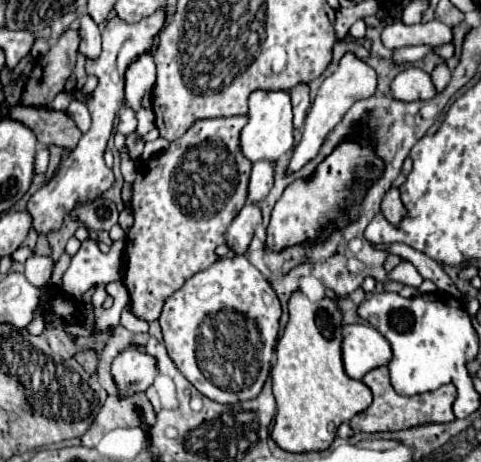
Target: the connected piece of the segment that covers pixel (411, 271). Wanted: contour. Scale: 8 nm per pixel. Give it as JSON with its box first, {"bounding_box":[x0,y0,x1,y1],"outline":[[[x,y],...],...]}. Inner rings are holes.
{"bounding_box":[389,262,423,288],"outline":[[[401,262],[395,270],[389,272],[389,278],[397,280],[397,282],[403,282],[407,286],[415,286],[415,288],[419,288],[423,284],[421,274],[415,270],[415,266],[411,262]]]}

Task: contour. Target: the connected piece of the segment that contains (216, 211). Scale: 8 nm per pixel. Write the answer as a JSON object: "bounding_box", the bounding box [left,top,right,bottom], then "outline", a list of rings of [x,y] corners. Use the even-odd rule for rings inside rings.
{"bounding_box":[123,116,253,322],"outline":[[[247,116],[199,120],[187,130],[185,136],[171,142],[171,146],[161,156],[151,158],[149,162],[143,162],[139,166],[131,200],[135,224],[127,234],[123,276],[123,282],[131,294],[131,312],[135,316],[143,316],[143,320],[147,322],[157,320],[165,298],[179,290],[187,278],[209,268],[217,260],[215,248],[219,244],[225,244],[225,230],[247,202],[247,180],[251,176],[253,164],[243,156],[243,152],[239,152],[239,132],[245,124]],[[209,140],[215,142],[215,146],[223,144],[229,154],[215,156],[215,162],[211,164]]]}

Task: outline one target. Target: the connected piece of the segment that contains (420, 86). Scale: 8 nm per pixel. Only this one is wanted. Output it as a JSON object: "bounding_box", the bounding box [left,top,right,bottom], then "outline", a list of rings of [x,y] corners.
{"bounding_box":[391,68,437,102],"outline":[[[407,68],[391,82],[393,96],[403,102],[413,100],[431,100],[437,92],[431,82],[431,76],[421,68]]]}

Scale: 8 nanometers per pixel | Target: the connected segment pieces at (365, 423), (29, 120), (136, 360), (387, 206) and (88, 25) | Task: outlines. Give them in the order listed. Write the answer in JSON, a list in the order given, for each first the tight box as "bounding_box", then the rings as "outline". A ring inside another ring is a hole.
[{"bounding_box":[351,366,457,434],"outline":[[[381,366],[381,368],[367,372],[363,378],[363,384],[367,384],[371,388],[373,404],[365,412],[351,418],[351,428],[355,432],[369,432],[369,434],[387,432],[387,430],[395,432],[395,430],[405,430],[405,428],[417,426],[417,424],[455,420],[451,404],[453,404],[457,392],[455,392],[453,384],[445,384],[433,392],[425,392],[425,394],[417,394],[417,396],[399,396],[389,382],[389,368],[387,366]]]},{"bounding_box":[7,104,81,150],"outline":[[[19,104],[13,106],[7,116],[29,126],[41,144],[57,144],[71,150],[81,138],[81,132],[77,130],[75,122],[65,112]]]},{"bounding_box":[111,348,155,396],"outline":[[[137,348],[123,350],[111,366],[113,380],[119,390],[125,390],[125,396],[145,392],[155,378],[155,358],[139,352]]]},{"bounding_box":[381,188,407,226],"outline":[[[391,188],[383,202],[381,202],[381,214],[395,226],[401,224],[403,216],[407,216],[407,208],[403,208],[403,202],[399,200],[399,190],[397,188]]]},{"bounding_box":[79,14,101,60],"outline":[[[87,14],[81,18],[79,34],[81,34],[79,52],[85,54],[89,60],[95,60],[99,56],[99,52],[101,52],[101,30]]]}]

